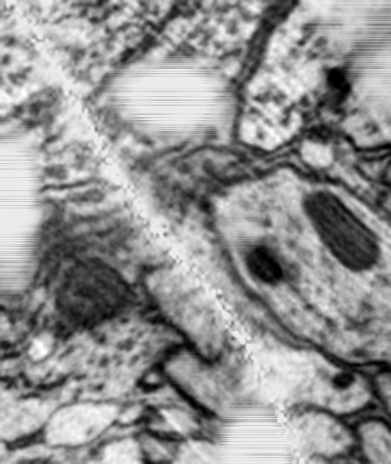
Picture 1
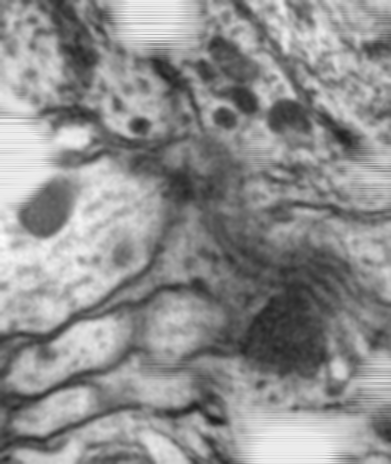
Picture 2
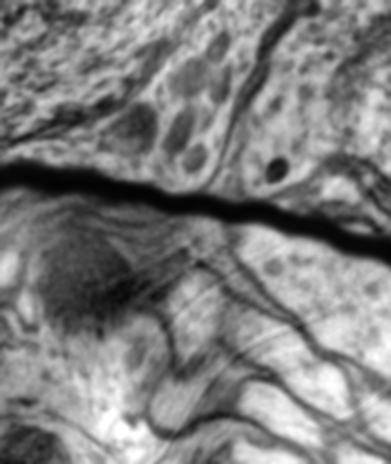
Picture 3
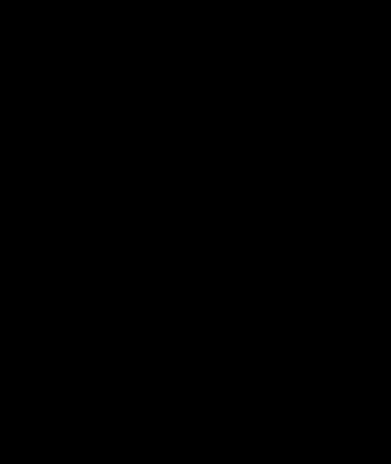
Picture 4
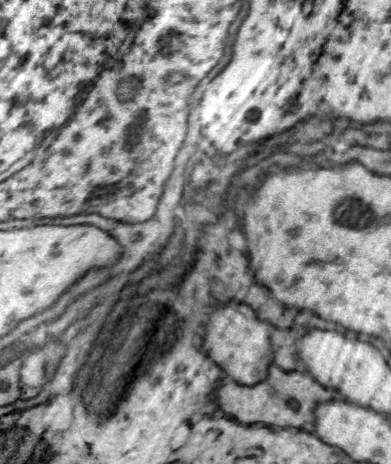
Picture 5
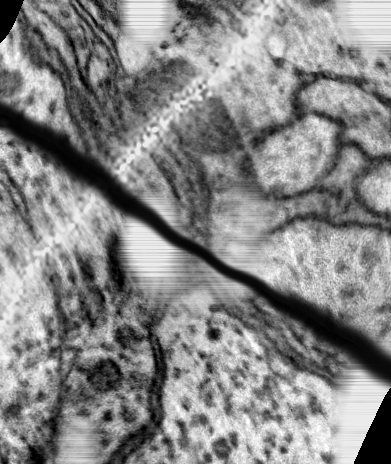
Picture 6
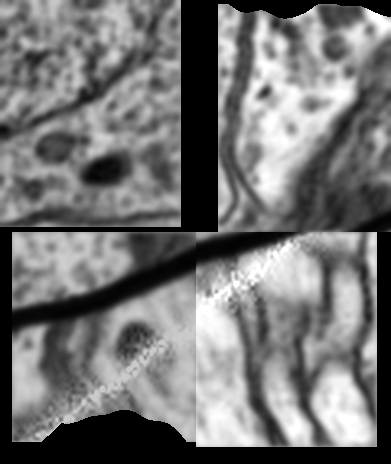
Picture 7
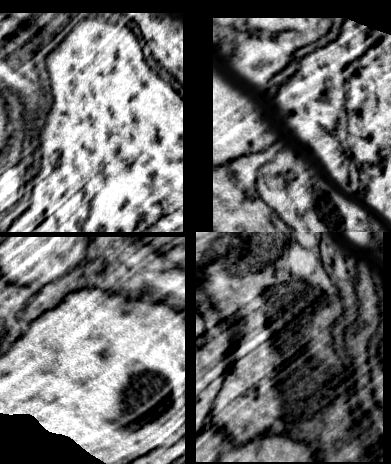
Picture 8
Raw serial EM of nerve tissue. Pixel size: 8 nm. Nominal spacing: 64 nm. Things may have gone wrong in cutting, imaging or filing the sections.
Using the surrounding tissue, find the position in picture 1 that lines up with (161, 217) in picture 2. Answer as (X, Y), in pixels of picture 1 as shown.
(230, 224)

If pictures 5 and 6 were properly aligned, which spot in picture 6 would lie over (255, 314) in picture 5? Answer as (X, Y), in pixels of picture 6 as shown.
(282, 192)

